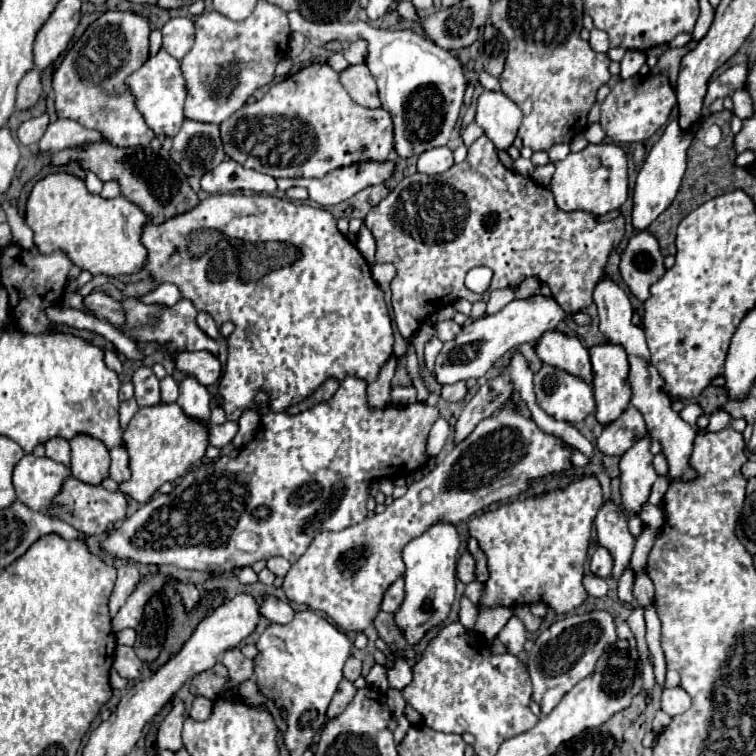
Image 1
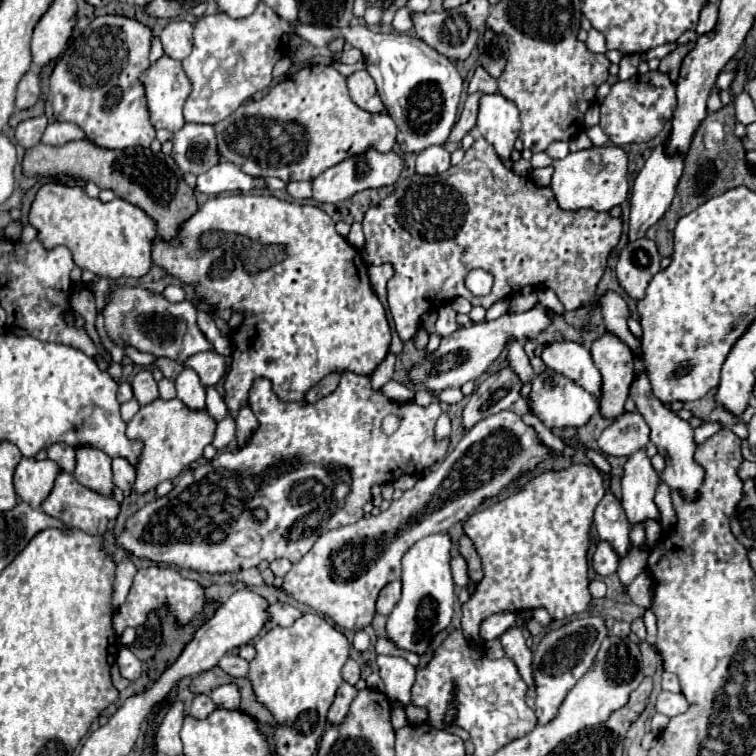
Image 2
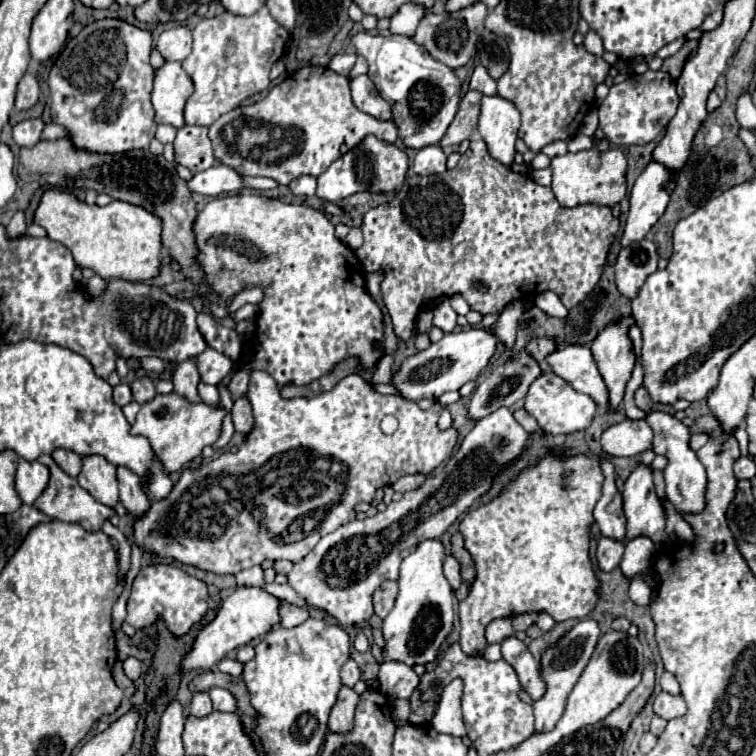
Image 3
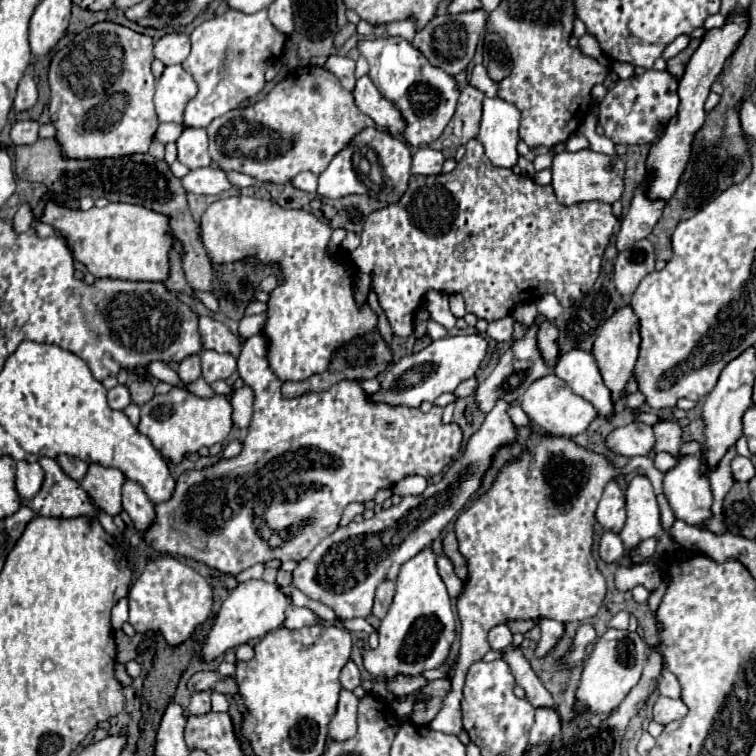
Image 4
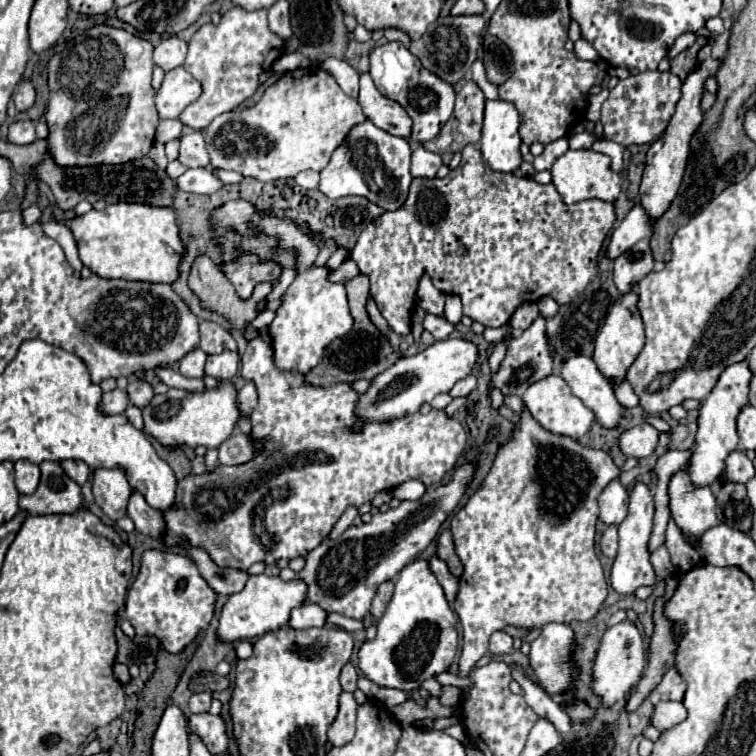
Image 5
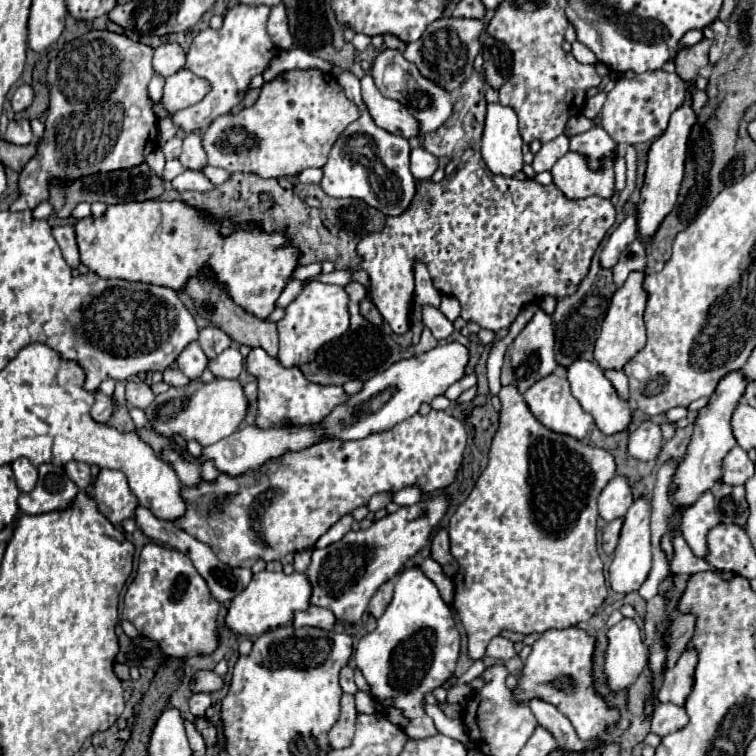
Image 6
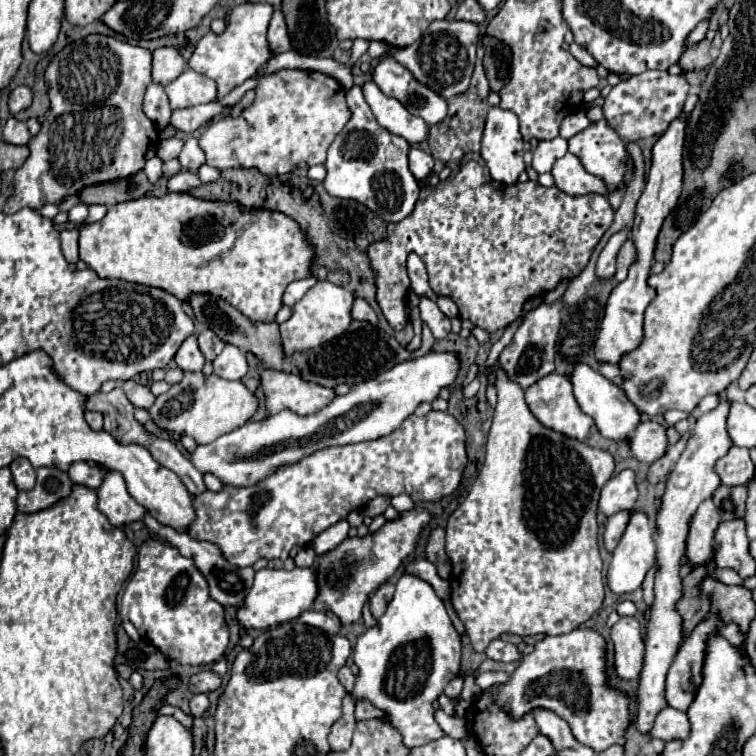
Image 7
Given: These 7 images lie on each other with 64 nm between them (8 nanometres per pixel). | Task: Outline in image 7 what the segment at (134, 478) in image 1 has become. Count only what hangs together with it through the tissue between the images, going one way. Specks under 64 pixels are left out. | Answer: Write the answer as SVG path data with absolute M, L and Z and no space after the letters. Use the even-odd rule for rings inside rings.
M186 372L184 380L180 384L174 384L166 394L160 394L148 412L152 422L160 430L188 434L198 444L210 444L224 432L232 432L244 426L256 412L256 406L256 396L238 380L230 382L216 374L204 376L202 372Z

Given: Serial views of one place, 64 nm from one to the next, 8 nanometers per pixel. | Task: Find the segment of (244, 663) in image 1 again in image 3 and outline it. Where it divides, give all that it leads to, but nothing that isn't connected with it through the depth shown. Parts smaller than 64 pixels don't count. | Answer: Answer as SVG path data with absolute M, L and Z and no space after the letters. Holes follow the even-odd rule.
M222 658L220 664L218 664L218 670L220 672L226 672L230 676L242 676L242 670L244 670L244 664L240 660L230 660L230 658Z

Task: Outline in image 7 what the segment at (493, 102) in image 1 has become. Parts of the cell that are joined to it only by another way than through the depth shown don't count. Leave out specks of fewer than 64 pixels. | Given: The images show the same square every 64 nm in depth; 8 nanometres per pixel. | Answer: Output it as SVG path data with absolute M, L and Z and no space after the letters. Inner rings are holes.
M492 106L486 116L482 136L482 158L490 176L504 184L514 184L524 172L522 134L518 130L518 116L500 106Z

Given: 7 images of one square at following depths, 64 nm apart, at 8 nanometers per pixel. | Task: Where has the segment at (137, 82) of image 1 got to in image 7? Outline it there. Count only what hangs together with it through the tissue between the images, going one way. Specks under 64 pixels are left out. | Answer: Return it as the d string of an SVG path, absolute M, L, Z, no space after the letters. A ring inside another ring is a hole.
M188 68L176 80L166 84L166 94L168 94L172 110L188 108L188 106L196 106L196 104L214 100L216 82Z

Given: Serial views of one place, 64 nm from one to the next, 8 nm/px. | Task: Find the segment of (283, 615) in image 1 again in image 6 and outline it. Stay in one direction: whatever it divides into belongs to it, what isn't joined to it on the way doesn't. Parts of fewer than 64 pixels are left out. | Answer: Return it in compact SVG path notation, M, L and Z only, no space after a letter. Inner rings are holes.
M310 606L304 612L296 612L294 616L294 628L302 628L302 626L314 626L314 628L322 628L322 630L332 630L336 616L332 612L328 612L326 608L320 606Z

